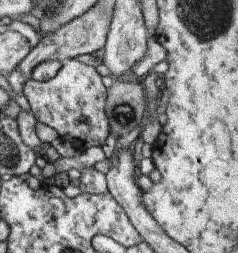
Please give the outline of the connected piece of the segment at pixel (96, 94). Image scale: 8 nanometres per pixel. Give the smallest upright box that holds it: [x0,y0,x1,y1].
[23,59,110,150]

